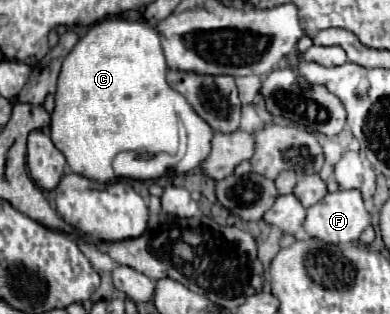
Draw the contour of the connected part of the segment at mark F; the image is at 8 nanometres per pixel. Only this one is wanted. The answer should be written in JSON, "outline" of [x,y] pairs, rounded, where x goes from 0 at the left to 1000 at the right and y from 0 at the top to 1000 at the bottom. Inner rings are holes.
{"outline":[[[872,602],[862,615],[841,615],[826,640],[815,640],[810,653],[800,653],[790,666],[785,704],[779,704],[779,736],[805,755],[821,761],[831,774],[856,774],[856,780],[887,780],[903,768],[918,768],[918,755],[928,748],[928,736],[949,717],[954,685],[944,678],[928,615],[923,608],[887,608]]]}

